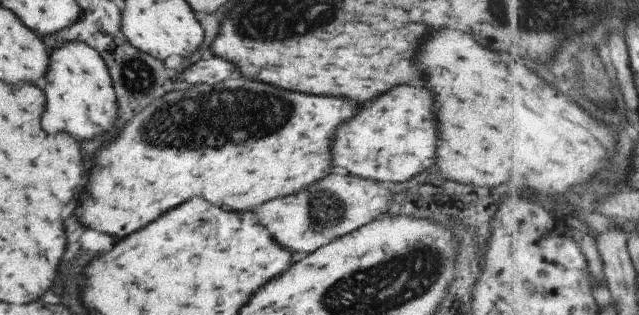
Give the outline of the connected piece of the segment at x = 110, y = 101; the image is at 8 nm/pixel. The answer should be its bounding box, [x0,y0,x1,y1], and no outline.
[42,41,118,140]

